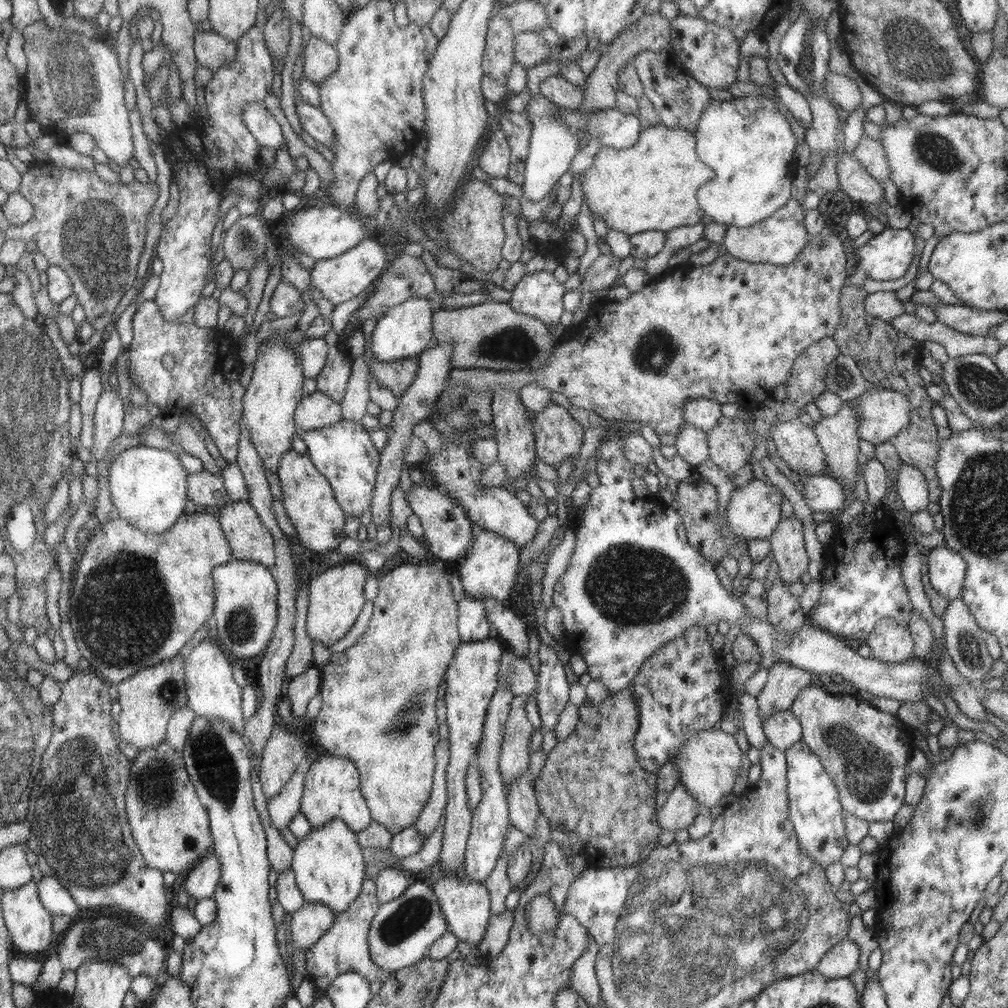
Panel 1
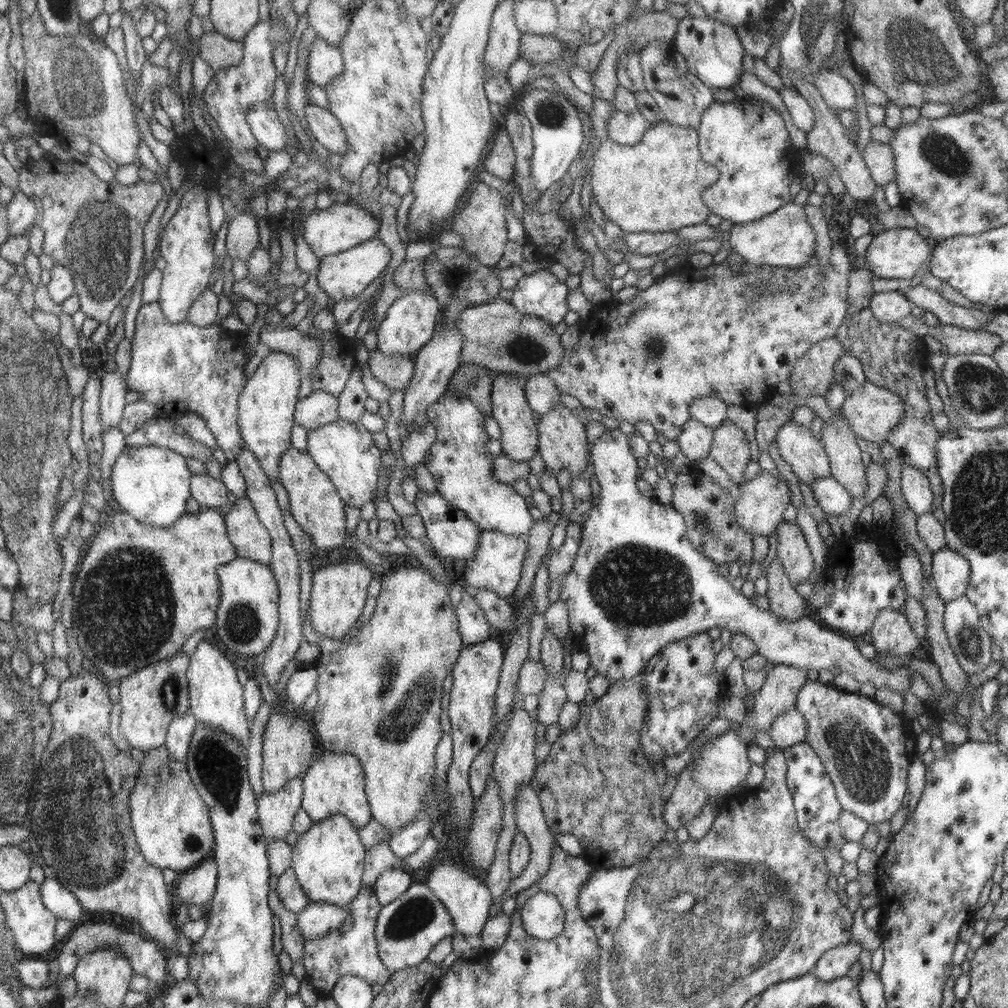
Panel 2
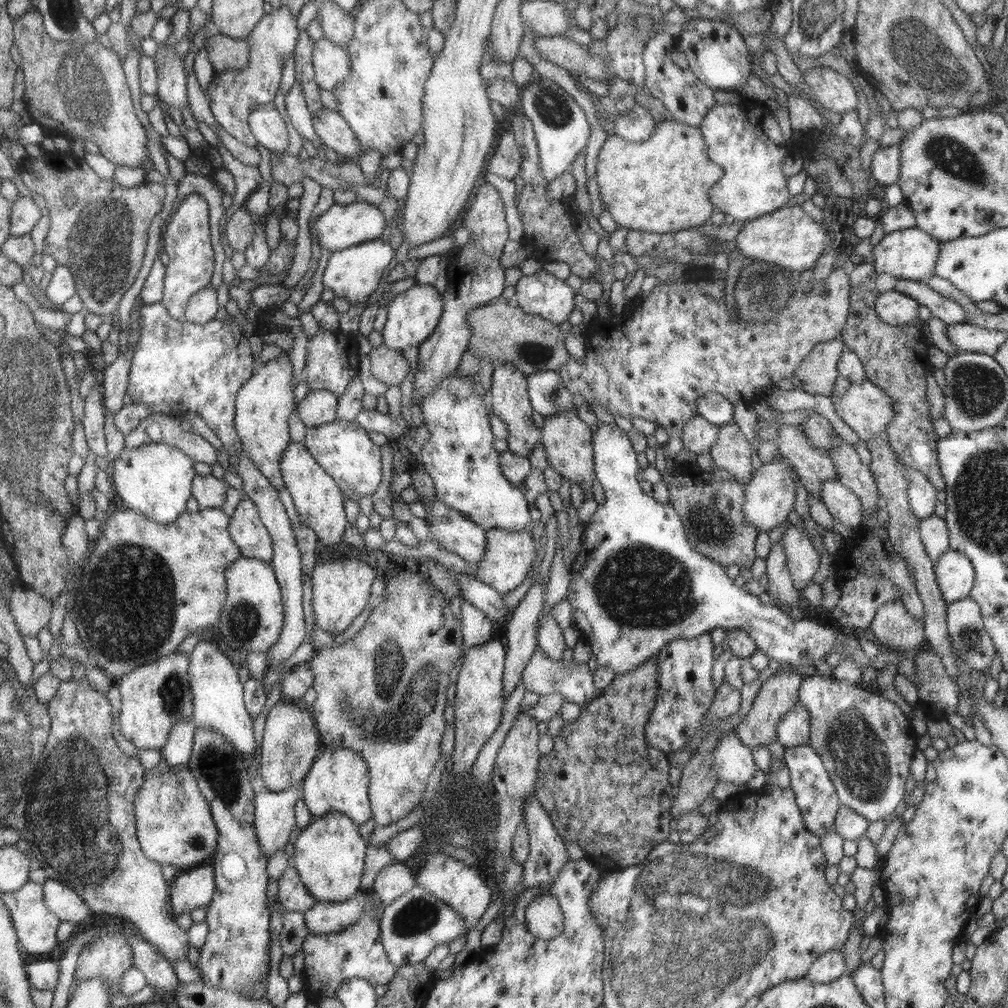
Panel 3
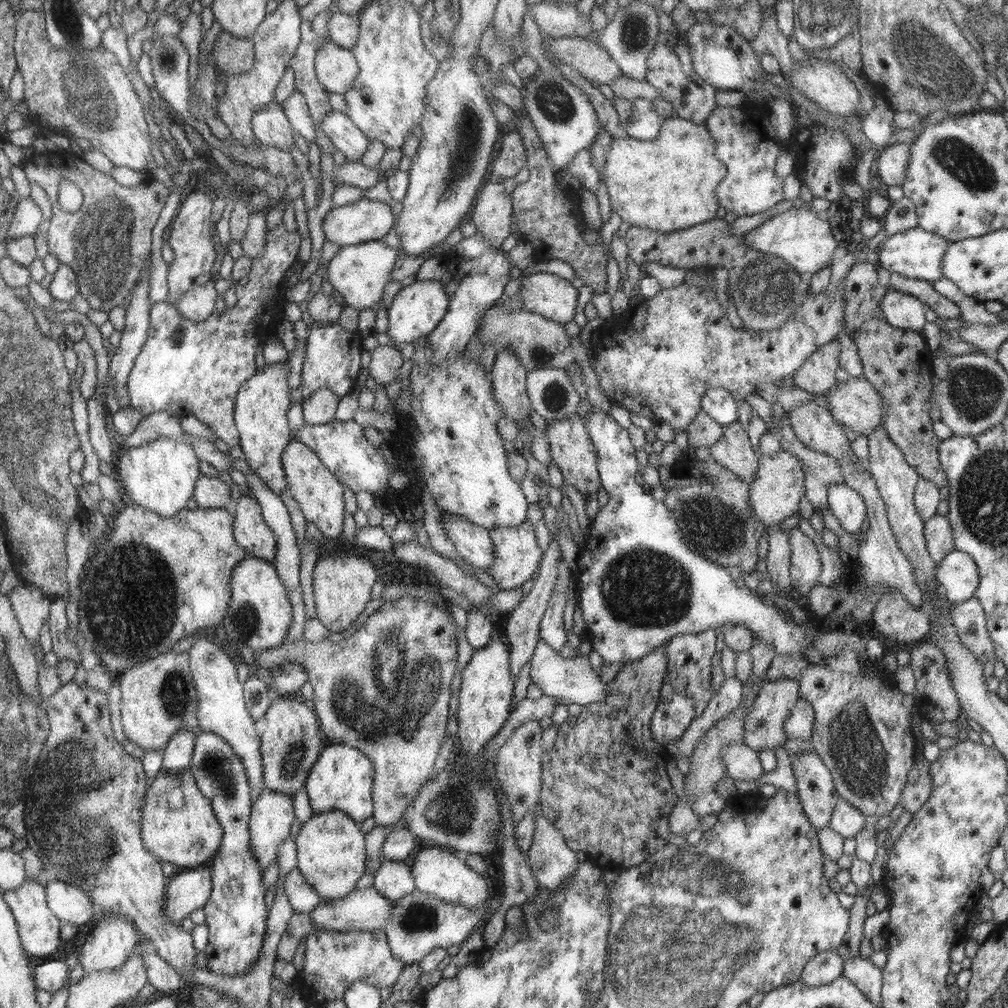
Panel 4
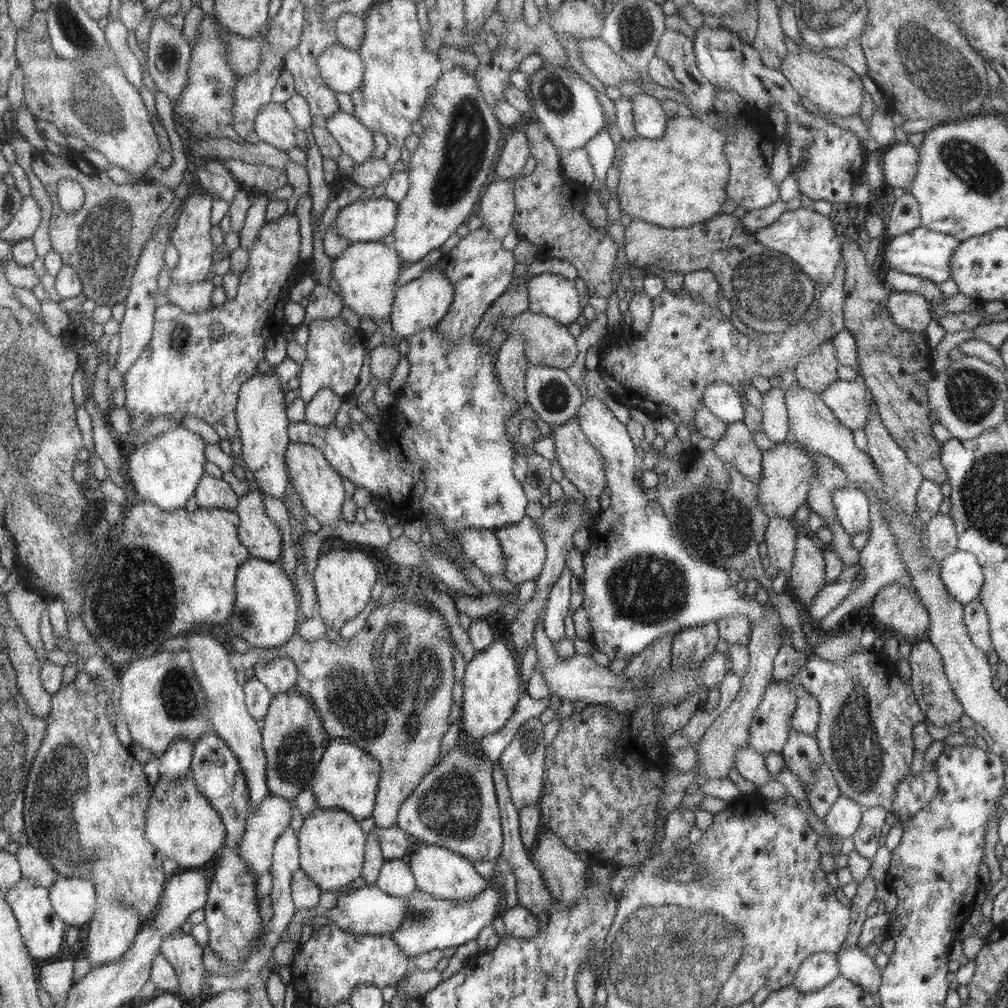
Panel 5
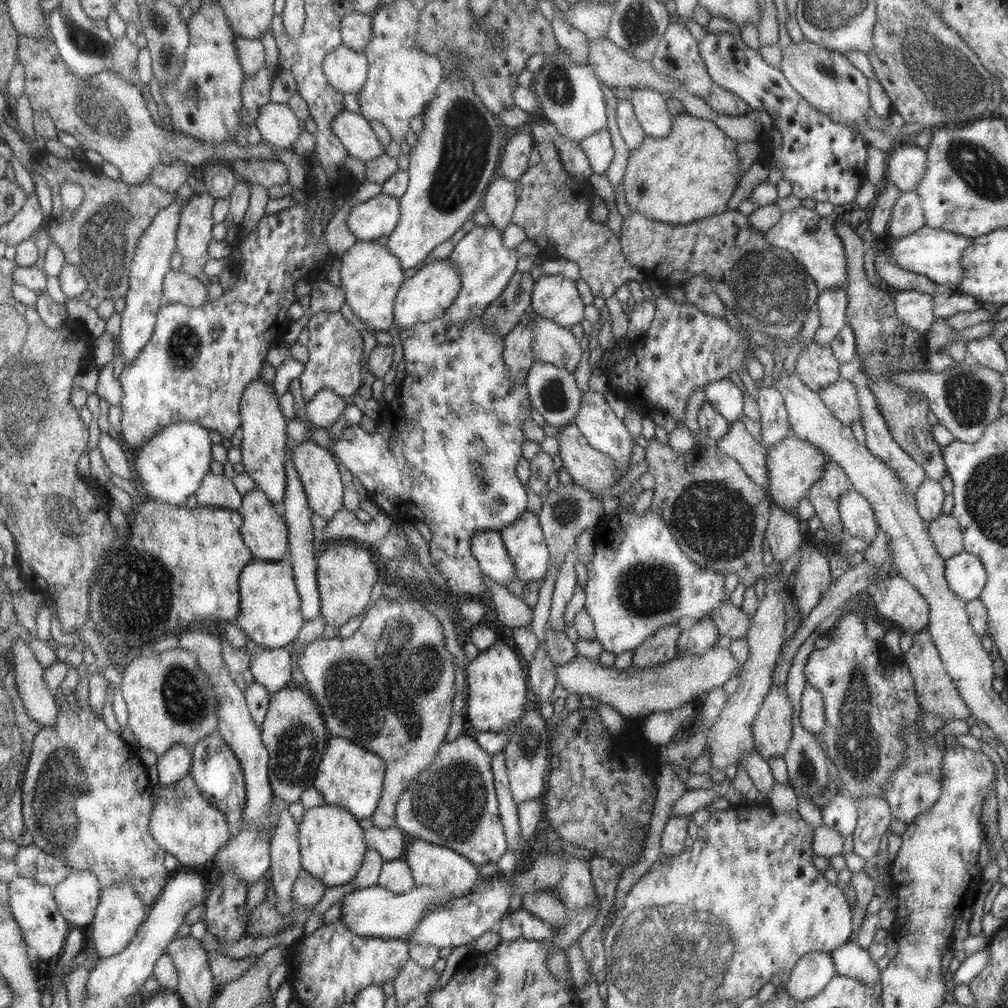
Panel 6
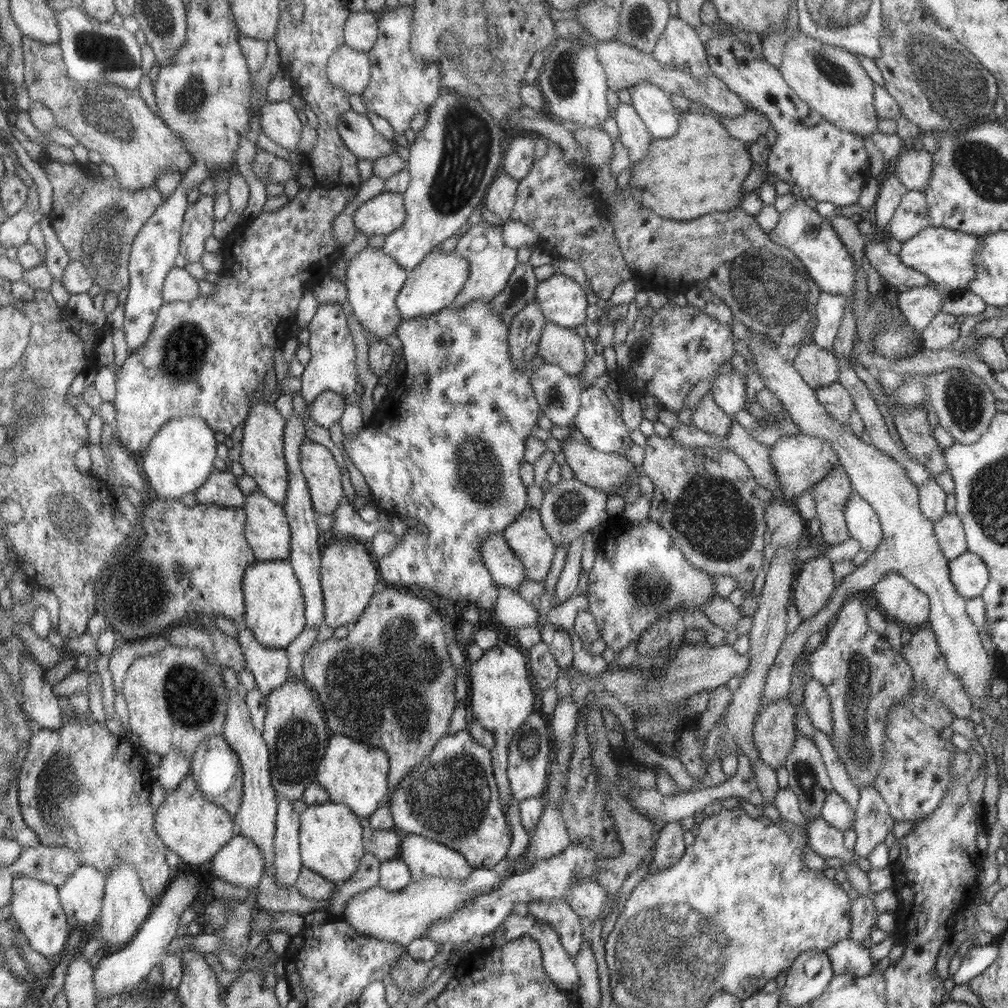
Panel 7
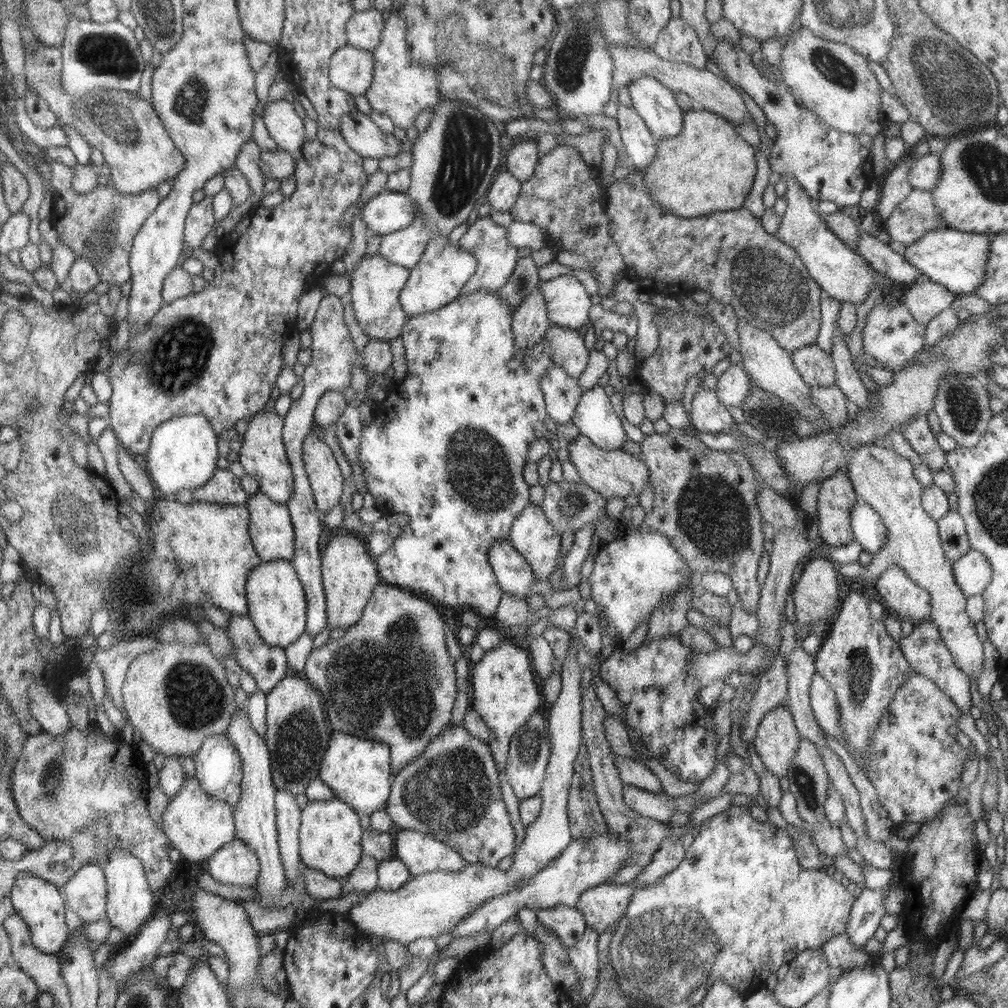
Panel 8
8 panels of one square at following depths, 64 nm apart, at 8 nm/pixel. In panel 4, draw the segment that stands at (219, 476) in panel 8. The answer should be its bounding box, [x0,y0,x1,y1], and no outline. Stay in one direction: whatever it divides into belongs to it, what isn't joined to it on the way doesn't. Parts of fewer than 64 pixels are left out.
[194,476,233,509]

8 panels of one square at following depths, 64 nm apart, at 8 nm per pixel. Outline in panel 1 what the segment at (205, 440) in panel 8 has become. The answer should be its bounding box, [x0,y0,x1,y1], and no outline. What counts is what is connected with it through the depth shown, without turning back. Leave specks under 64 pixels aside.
[108,445,190,534]

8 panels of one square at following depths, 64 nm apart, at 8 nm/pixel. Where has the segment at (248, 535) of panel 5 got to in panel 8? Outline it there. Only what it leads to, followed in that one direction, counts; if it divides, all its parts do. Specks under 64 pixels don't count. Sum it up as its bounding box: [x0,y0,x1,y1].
[246,491,294,562]

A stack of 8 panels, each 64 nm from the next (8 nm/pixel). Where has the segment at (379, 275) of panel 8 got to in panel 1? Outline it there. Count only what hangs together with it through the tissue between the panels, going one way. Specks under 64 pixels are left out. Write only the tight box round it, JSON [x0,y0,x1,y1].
[309,235,388,306]

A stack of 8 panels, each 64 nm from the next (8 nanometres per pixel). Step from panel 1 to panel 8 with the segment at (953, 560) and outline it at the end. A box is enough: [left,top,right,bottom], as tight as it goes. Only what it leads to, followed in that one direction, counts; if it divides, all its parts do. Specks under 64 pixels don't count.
[953,550,992,598]

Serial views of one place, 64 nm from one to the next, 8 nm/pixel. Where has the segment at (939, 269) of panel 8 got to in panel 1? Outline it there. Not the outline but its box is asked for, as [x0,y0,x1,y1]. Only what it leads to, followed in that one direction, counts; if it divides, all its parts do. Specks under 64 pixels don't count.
[854,226,915,280]

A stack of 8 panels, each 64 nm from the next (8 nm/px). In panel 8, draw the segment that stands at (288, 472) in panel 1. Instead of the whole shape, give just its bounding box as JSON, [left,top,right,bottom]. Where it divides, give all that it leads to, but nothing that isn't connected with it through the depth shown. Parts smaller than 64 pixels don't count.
[303,433,342,513]

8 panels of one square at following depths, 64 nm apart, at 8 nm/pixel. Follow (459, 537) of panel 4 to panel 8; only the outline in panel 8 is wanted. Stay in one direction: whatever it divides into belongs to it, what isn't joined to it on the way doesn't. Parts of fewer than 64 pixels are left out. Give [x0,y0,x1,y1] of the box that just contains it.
[490,540,536,600]

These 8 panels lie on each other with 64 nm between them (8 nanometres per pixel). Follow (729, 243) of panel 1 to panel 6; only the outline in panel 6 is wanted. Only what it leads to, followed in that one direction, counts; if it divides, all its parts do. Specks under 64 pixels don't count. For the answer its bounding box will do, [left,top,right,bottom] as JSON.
[764,205,849,290]

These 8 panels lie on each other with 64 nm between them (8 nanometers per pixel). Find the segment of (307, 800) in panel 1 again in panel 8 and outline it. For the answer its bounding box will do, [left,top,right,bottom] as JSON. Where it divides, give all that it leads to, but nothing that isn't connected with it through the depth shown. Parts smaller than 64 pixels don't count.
[319,731,394,815]

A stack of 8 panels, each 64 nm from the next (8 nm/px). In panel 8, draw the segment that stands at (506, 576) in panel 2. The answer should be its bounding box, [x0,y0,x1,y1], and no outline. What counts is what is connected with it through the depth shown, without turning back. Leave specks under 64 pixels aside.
[508,506,562,579]

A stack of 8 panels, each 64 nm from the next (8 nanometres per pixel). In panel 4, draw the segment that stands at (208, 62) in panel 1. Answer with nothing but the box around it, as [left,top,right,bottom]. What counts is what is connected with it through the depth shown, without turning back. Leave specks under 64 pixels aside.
[212,33,256,74]

